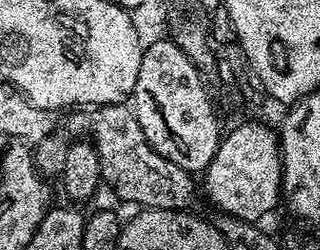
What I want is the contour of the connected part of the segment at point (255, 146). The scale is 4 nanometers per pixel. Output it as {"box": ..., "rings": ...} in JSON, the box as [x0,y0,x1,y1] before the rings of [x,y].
{"box":[202,121,284,223],"rings":[[[244,121],[221,136],[214,159],[210,159],[208,168],[203,170],[202,193],[216,204],[219,212],[256,223],[276,204],[281,204],[283,179],[284,162],[277,130],[260,121]]]}

